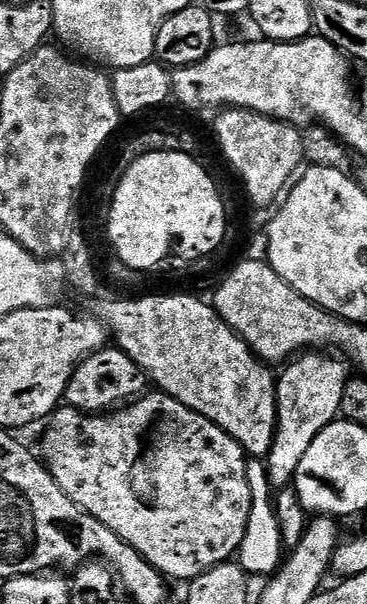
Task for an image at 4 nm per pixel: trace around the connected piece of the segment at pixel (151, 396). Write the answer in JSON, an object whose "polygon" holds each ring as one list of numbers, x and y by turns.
{"polygon":[[148,391,142,397,106,413,83,413,80,409,60,407,51,414,49,424,51,426,43,433,41,460,57,483,57,487,73,503,77,503,77,507,93,515,93,519,97,519,102,525,109,527,109,531,113,531,125,543,129,543,129,547,133,547,133,551,140,553,158,573,163,574,164,578,172,582,175,580,189,583,205,575,205,571,213,567,228,564,238,554,241,543,245,539,245,527,249,523,249,511,251,510,251,488,247,478,249,458,241,446,221,427,217,427,197,411,185,407,185,403,173,399,162,391]]}

